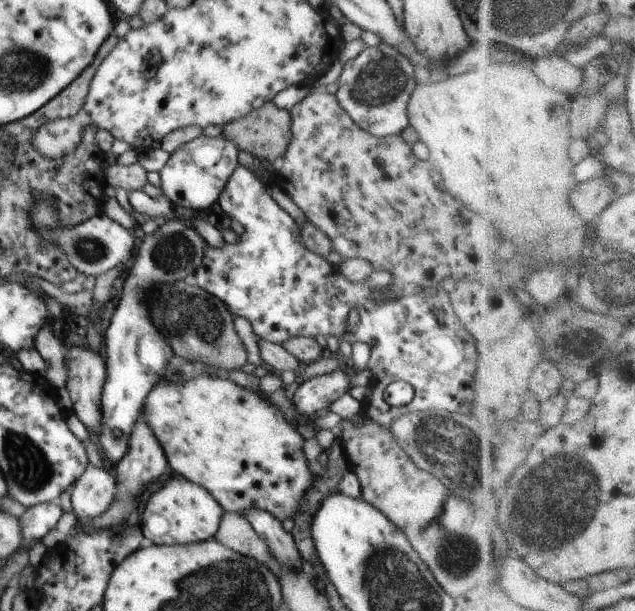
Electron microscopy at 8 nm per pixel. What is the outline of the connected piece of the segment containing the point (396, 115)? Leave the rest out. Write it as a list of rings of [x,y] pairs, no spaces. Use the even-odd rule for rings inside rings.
[[[384,43],[365,47],[356,58],[344,63],[334,96],[340,108],[362,130],[380,138],[399,135],[409,126],[406,106],[416,83],[414,68],[406,56]]]

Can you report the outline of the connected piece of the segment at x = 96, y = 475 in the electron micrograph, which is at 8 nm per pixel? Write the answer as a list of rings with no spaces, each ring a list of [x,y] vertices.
[[[92,464],[84,470],[84,474],[76,480],[70,494],[72,512],[80,521],[100,516],[110,508],[116,498],[115,479],[102,468]]]

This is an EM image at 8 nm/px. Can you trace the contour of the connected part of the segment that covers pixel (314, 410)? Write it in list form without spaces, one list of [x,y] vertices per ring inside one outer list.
[[[338,368],[330,374],[316,376],[308,382],[300,381],[300,386],[292,398],[292,404],[297,414],[312,418],[327,411],[330,404],[348,392],[348,388],[350,388],[350,376]]]

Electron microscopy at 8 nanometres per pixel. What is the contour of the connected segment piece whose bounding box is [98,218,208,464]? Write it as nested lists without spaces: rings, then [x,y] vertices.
[[[174,218],[168,219],[153,234],[146,235],[138,246],[138,256],[133,256],[125,271],[128,272],[128,278],[124,282],[124,294],[104,334],[107,374],[100,396],[102,428],[98,432],[98,438],[104,459],[112,464],[120,462],[128,452],[132,428],[143,411],[146,396],[158,382],[164,380],[169,361],[175,356],[168,340],[150,322],[148,310],[142,300],[144,292],[150,286],[172,284],[194,274],[208,245],[188,221]]]

